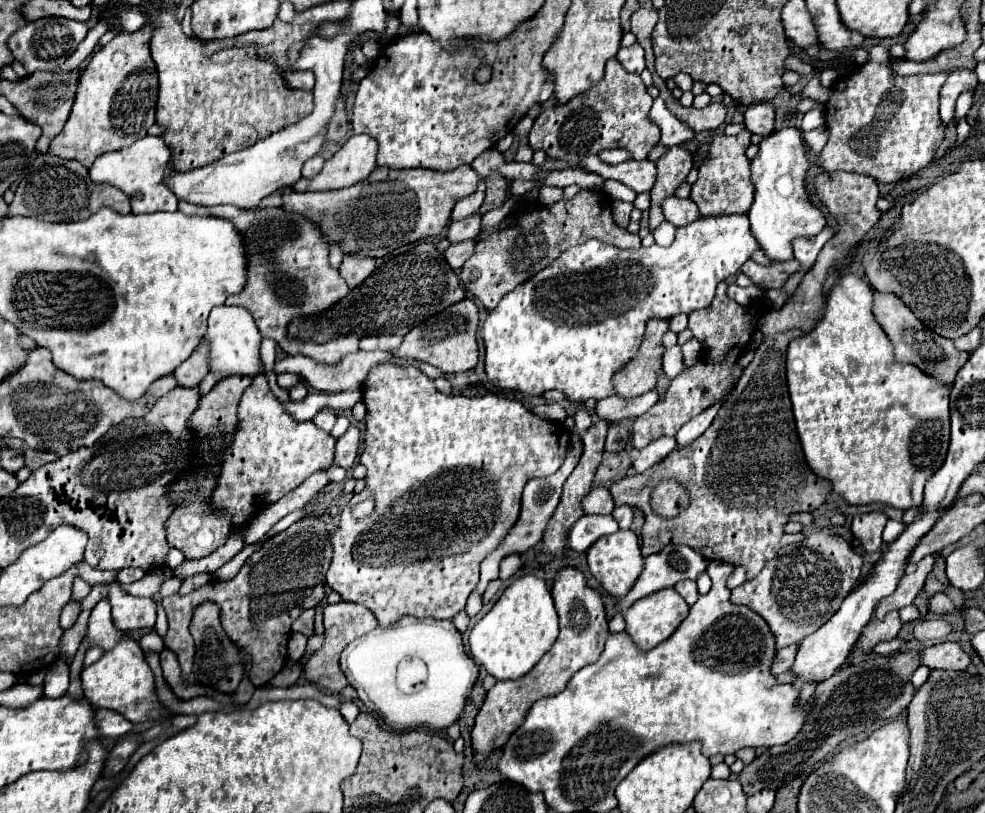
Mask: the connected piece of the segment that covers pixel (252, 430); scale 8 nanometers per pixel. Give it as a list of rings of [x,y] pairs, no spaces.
[[[258,374],[240,398],[238,428],[232,444],[220,460],[220,476],[212,492],[212,508],[216,512],[228,512],[232,518],[232,530],[242,530],[258,510],[278,502],[310,474],[332,466],[336,440],[326,432],[332,430],[336,416],[338,414],[332,410],[320,410],[312,418],[314,422],[296,422],[272,394],[268,376]]]

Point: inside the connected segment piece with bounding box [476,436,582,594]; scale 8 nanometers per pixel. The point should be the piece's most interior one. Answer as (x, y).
(541, 496)

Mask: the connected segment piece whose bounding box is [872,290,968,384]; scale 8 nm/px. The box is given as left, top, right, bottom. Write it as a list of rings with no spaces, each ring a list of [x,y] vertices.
[[[874,290],[874,306],[872,306],[872,310],[874,310],[876,322],[882,326],[882,330],[892,340],[894,354],[896,354],[898,362],[916,364],[920,370],[924,370],[926,374],[930,374],[934,378],[940,378],[946,384],[954,382],[958,370],[968,360],[966,352],[956,350],[954,344],[952,344],[952,340],[940,338],[932,330],[928,330],[896,294],[882,294],[882,292]]]

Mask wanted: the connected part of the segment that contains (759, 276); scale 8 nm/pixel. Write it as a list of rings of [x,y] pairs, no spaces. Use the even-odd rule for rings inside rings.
[[[748,260],[740,272],[750,276],[754,282],[760,282],[764,284],[766,288],[776,288],[776,290],[782,290],[782,286],[786,284],[786,280],[796,274],[800,270],[800,262],[798,260],[788,260],[788,262],[776,262],[772,266],[762,266],[762,264],[756,264],[754,260]]]

